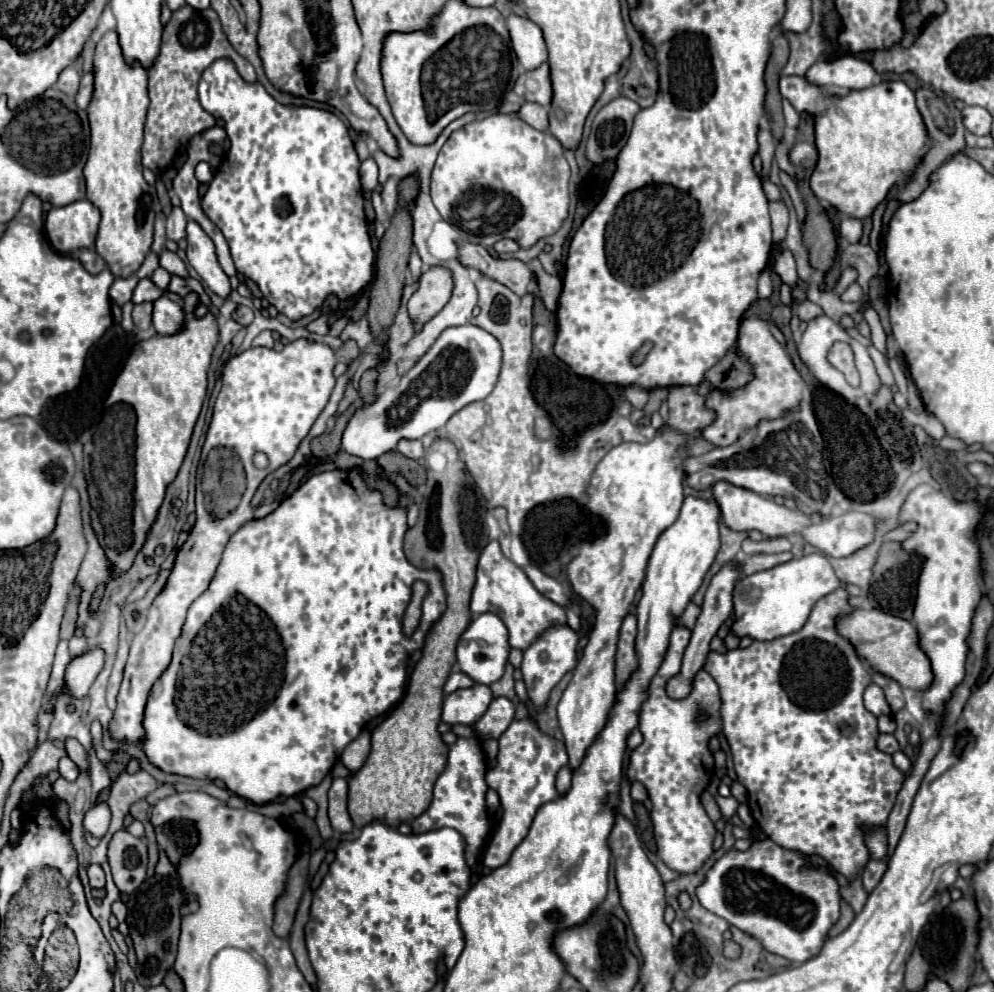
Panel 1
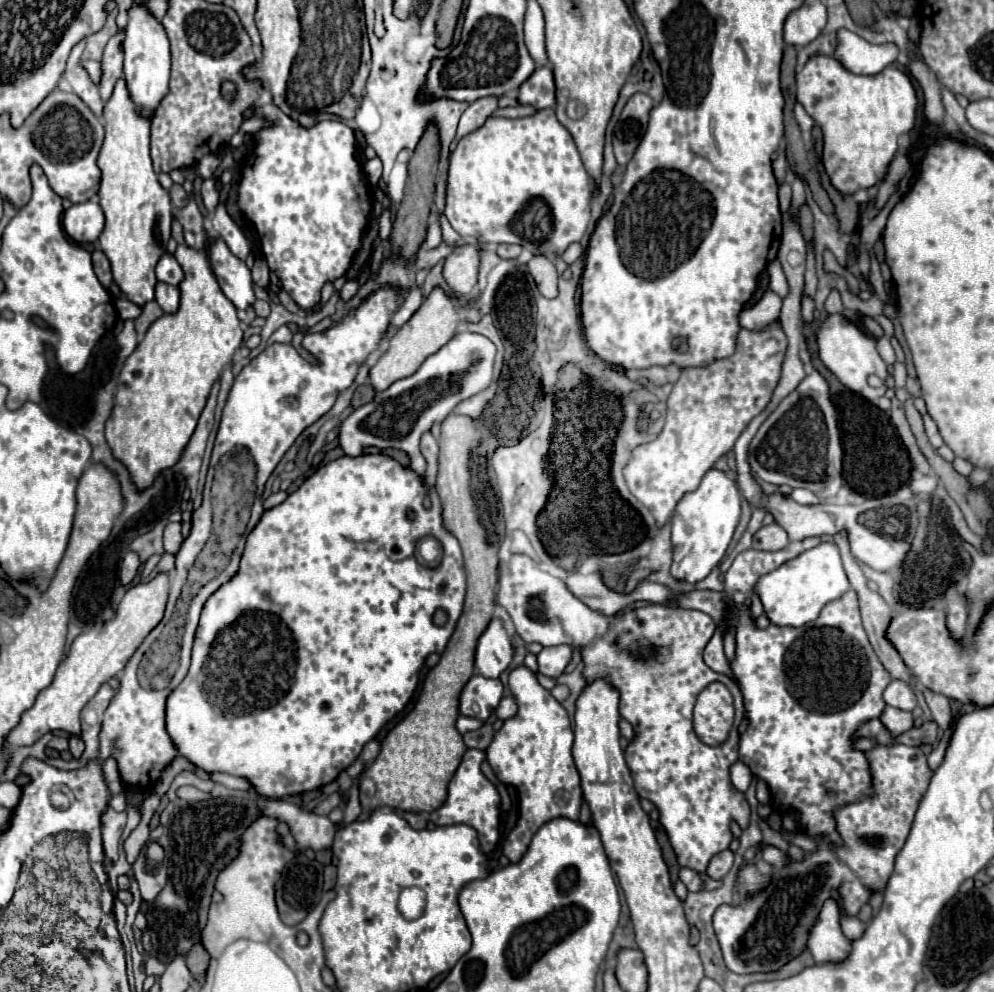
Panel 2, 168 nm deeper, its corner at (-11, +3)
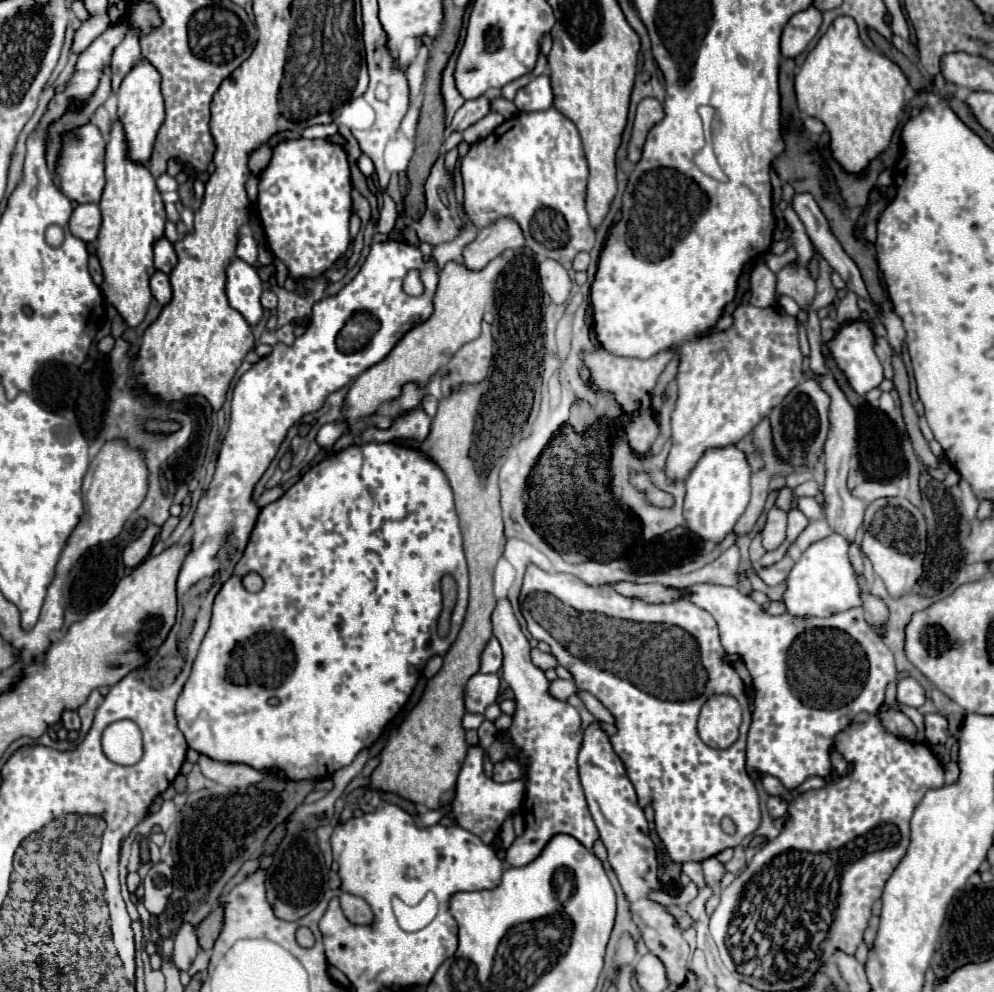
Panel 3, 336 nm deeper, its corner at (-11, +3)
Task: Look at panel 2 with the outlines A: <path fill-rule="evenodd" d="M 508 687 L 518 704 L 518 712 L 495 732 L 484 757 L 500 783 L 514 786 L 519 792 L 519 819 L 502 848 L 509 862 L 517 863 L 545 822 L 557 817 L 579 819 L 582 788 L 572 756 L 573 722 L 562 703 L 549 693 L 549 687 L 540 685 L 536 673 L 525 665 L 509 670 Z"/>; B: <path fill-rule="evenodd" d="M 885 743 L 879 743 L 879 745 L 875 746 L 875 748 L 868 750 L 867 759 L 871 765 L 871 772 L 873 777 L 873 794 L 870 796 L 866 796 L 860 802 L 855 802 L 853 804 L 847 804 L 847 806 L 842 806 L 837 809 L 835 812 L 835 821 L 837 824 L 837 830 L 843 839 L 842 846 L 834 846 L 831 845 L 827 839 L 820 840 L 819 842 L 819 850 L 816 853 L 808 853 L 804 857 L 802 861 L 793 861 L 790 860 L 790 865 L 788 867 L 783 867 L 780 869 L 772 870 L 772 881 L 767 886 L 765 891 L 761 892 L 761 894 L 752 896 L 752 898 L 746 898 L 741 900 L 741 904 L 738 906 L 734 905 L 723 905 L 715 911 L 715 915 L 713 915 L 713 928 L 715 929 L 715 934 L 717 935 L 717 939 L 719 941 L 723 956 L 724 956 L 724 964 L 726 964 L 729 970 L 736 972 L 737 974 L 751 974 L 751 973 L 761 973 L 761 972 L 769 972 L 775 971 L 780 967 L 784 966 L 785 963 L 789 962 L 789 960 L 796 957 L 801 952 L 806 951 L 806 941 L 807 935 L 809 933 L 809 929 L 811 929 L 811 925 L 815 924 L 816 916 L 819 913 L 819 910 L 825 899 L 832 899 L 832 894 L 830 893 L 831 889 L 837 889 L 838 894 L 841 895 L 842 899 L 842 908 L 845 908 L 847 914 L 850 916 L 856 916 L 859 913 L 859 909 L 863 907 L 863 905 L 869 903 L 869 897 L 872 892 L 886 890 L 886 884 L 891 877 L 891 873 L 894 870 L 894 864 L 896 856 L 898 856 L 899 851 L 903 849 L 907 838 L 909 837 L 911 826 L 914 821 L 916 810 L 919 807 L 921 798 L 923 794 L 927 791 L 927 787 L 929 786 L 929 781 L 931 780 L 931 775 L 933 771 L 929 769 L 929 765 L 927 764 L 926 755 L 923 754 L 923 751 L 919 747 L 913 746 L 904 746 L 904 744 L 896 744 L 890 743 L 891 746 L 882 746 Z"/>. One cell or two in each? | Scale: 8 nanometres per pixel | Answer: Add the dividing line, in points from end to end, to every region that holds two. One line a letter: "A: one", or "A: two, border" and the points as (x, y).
A: one
B: one

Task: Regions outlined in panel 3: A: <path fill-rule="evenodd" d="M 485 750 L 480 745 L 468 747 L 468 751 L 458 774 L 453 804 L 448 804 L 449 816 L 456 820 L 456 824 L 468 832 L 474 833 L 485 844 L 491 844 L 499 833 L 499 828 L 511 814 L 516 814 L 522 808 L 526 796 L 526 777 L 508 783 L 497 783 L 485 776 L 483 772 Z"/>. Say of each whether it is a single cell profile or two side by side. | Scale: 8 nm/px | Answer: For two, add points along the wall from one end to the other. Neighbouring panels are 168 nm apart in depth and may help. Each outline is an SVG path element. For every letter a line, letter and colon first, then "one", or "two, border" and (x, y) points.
A: one

